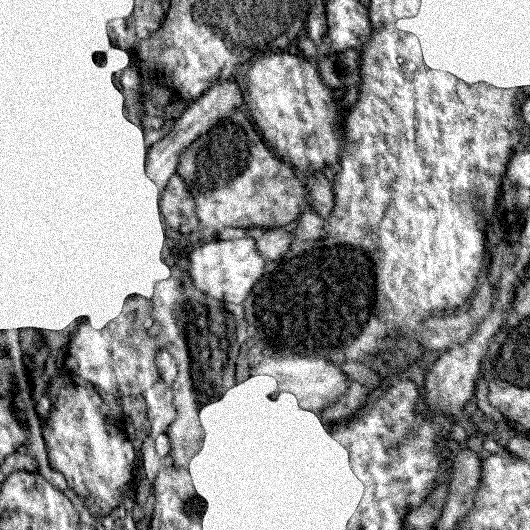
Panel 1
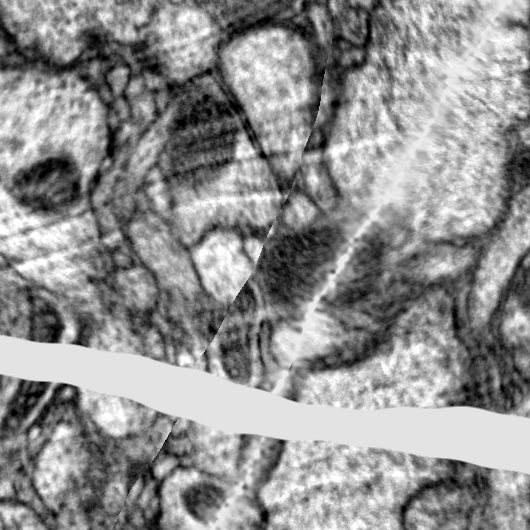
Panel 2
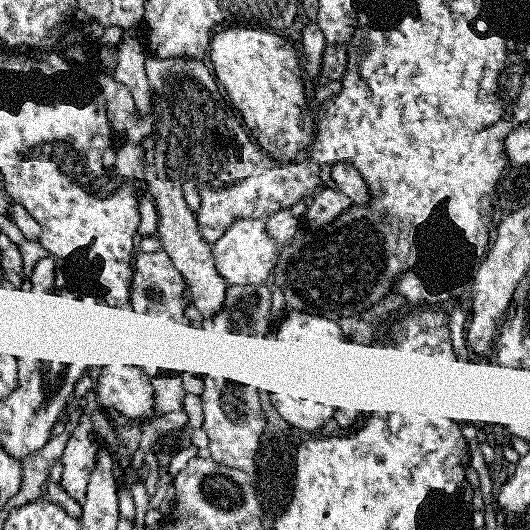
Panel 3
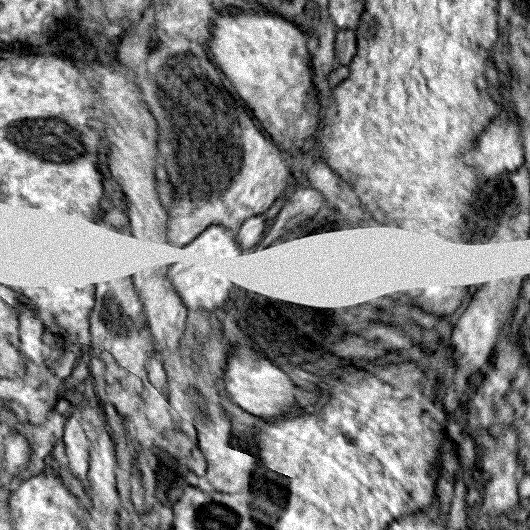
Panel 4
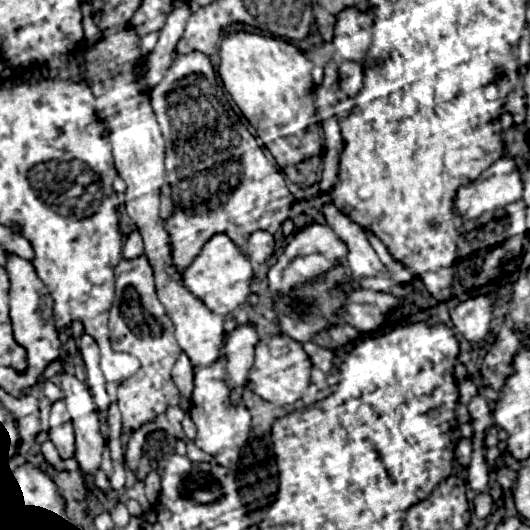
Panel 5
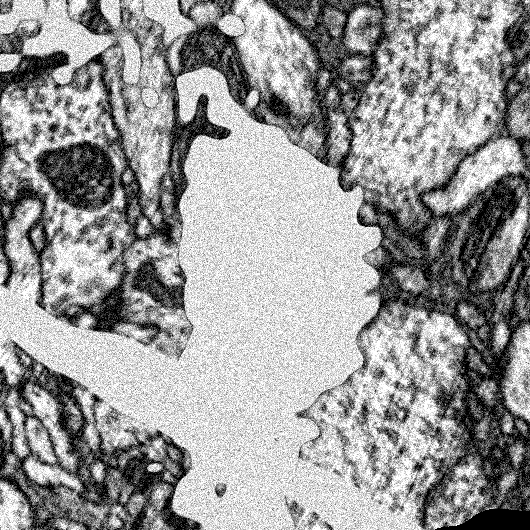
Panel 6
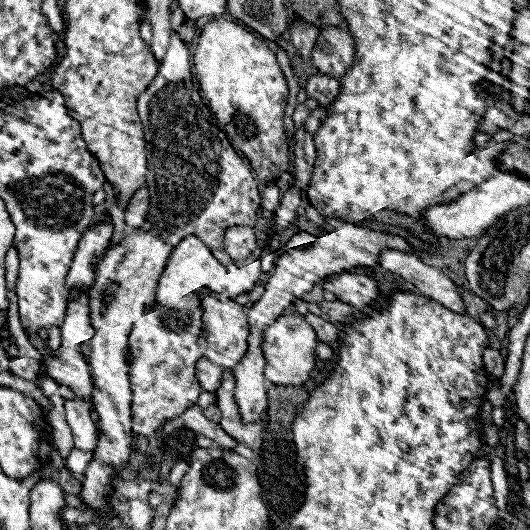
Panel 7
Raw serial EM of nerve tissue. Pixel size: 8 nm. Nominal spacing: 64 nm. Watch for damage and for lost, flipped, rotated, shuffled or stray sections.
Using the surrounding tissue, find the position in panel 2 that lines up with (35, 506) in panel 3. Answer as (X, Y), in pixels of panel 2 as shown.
(9, 505)

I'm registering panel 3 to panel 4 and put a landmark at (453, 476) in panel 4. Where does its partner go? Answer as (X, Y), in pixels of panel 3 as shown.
(484, 459)

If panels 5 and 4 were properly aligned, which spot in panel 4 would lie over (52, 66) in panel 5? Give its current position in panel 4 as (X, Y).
(34, 43)

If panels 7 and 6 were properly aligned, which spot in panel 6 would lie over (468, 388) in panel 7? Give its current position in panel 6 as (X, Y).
(454, 384)

